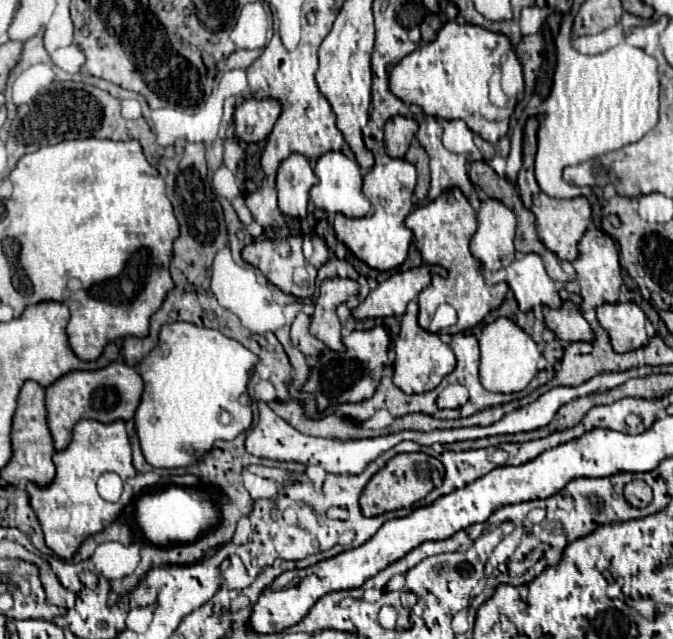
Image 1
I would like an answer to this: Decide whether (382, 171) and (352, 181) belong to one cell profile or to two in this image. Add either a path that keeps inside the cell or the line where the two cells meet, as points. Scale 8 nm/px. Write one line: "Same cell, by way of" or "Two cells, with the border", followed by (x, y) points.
Two cells, with the border (332, 217), (338, 213), (344, 214), (349, 218), (362, 218), (364, 215), (372, 214), (371, 203), (367, 200), (364, 189), (362, 189), (363, 176)

